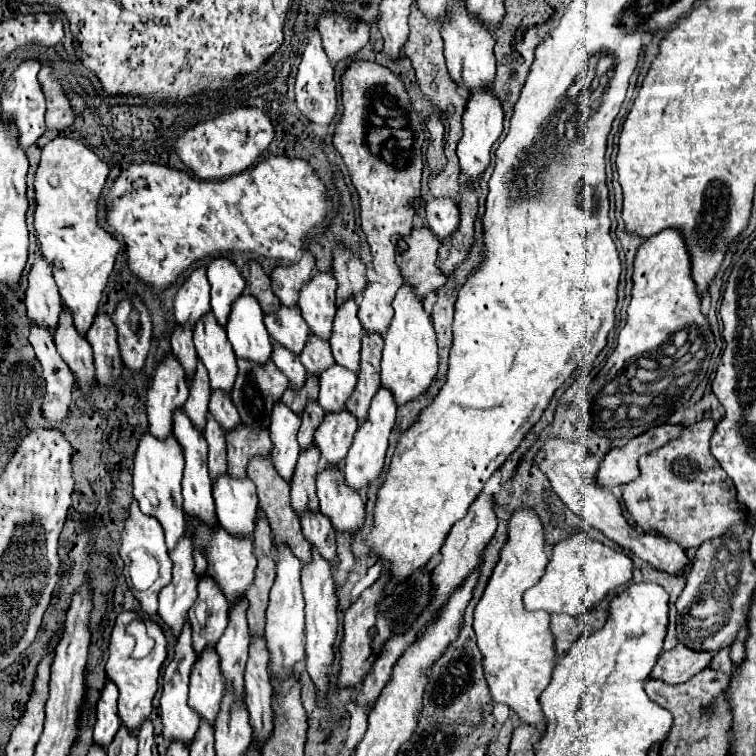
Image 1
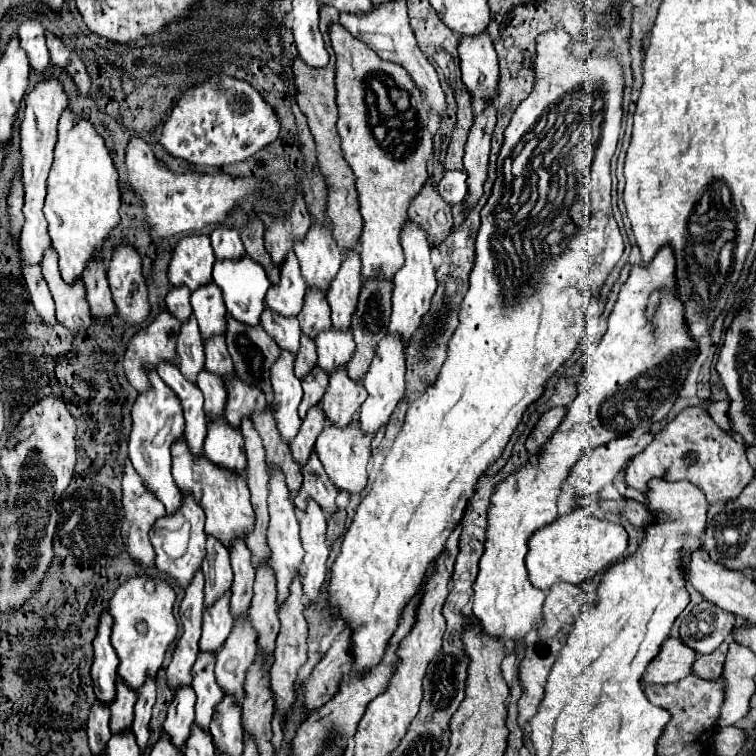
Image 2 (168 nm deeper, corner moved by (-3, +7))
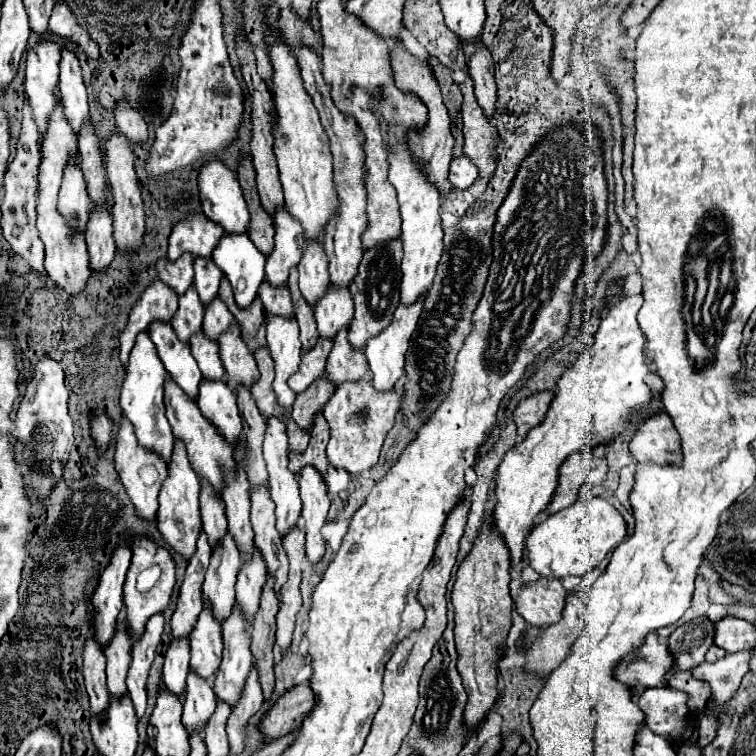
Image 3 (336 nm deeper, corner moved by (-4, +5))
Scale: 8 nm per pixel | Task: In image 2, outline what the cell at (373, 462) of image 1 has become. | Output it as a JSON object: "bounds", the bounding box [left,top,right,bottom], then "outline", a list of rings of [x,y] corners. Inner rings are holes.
{"bounds":[359,335,405,437],"outline":[[[387,335],[375,349],[375,359],[371,361],[371,367],[367,375],[363,377],[363,385],[367,389],[367,399],[361,405],[359,411],[359,427],[369,437],[375,437],[391,419],[391,413],[395,405],[405,395],[405,355],[403,355],[403,343],[395,335]]]}

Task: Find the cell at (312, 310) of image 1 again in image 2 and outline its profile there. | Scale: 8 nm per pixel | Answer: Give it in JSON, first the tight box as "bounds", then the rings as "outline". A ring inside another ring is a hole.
{"bounds":[295,223,343,293],"outline":[[[313,223],[305,239],[295,243],[295,255],[307,287],[327,293],[339,265],[343,263],[343,253],[337,249],[335,239],[331,237],[331,223]]]}

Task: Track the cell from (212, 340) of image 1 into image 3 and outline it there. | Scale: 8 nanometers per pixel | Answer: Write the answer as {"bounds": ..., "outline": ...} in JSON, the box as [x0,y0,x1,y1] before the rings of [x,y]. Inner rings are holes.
{"bounds":[194,259,222,305],"outline":[[[194,259],[194,285],[204,305],[208,305],[218,295],[218,285],[222,271],[212,263],[212,259]]]}

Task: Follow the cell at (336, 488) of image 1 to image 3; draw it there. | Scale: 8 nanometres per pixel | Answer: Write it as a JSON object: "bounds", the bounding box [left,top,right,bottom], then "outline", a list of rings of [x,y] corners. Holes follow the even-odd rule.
{"bounds":[324,379,402,473],"outline":[[[360,379],[360,383],[342,383],[336,387],[332,399],[324,405],[324,417],[330,425],[330,441],[326,447],[328,461],[350,473],[372,469],[378,463],[386,433],[394,427],[394,415],[398,413],[402,399],[402,389],[394,387],[392,391],[376,391],[368,379]]]}

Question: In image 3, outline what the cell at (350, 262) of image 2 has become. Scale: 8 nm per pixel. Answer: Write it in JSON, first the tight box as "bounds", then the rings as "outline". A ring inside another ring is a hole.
{"bounds":[298,47,366,287],"outline":[[[300,47],[298,49],[298,65],[302,69],[302,79],[304,87],[310,93],[314,107],[320,113],[322,125],[330,137],[330,151],[334,157],[334,183],[336,183],[336,193],[340,199],[340,215],[328,223],[328,231],[324,231],[324,249],[330,259],[330,281],[336,285],[348,287],[350,281],[356,275],[356,269],[360,265],[360,257],[364,253],[362,249],[362,233],[366,229],[366,185],[364,185],[364,135],[352,119],[352,115],[342,113],[330,95],[330,87],[326,79],[322,77],[320,71],[320,55],[312,47]]]}

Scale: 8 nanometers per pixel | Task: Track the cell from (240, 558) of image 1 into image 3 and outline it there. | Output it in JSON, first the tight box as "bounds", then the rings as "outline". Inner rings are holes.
{"bounds":[164,377,236,495],"outline":[[[172,377],[166,379],[166,387],[164,387],[164,403],[166,403],[166,417],[172,425],[174,437],[186,443],[186,451],[190,457],[190,463],[194,467],[194,471],[208,479],[214,489],[218,491],[218,495],[222,493],[224,481],[224,469],[234,471],[236,463],[234,463],[234,449],[228,447],[228,443],[224,443],[224,439],[220,439],[220,435],[216,435],[216,427],[212,427],[212,423],[208,423],[208,419],[204,419],[204,415],[200,415],[200,407],[196,407],[196,403],[192,403],[192,399],[188,399],[188,395],[184,395],[184,391],[180,391],[180,387],[176,387],[176,381]]]}

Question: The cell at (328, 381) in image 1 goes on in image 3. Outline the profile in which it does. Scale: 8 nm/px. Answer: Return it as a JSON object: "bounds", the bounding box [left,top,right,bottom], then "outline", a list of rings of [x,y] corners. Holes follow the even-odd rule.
{"bounds":[314,283,354,339],"outline":[[[330,283],[328,295],[324,295],[320,303],[316,303],[314,313],[316,313],[320,337],[334,339],[342,327],[350,325],[354,315],[354,303],[348,287],[340,287],[340,291],[336,291],[336,287],[332,287]]]}

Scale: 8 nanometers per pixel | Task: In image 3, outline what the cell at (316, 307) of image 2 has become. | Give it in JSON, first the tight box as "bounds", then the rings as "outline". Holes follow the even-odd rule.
{"bounds":[298,243,330,305],"outline":[[[312,243],[304,245],[304,259],[298,263],[300,271],[300,291],[310,305],[324,295],[330,279],[328,279],[328,255],[324,255],[324,247],[312,247]]]}

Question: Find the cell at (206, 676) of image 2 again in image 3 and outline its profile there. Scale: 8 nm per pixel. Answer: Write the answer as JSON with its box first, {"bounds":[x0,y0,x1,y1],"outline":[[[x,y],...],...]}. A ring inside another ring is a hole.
{"bounds":[190,611,222,679],"outline":[[[208,611],[200,613],[200,619],[196,621],[196,627],[190,635],[190,647],[192,647],[192,669],[208,679],[218,671],[218,665],[222,661],[222,633],[220,623],[208,615]]]}

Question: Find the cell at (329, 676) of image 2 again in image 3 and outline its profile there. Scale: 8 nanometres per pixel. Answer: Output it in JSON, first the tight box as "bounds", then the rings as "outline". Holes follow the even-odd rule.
{"bounds":[258,683,314,739],"outline":[[[308,683],[292,687],[282,697],[278,697],[274,707],[260,719],[258,729],[268,739],[284,737],[300,729],[312,705],[314,705],[314,693]]]}

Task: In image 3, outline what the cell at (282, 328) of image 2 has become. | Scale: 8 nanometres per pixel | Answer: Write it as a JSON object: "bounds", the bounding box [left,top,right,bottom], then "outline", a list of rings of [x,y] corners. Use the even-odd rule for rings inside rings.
{"bounds":[258,281,294,317],"outline":[[[264,281],[260,285],[258,295],[260,295],[260,299],[264,303],[264,309],[268,313],[284,315],[284,317],[294,315],[292,301],[290,301],[290,289],[288,287],[268,287],[268,281]]]}

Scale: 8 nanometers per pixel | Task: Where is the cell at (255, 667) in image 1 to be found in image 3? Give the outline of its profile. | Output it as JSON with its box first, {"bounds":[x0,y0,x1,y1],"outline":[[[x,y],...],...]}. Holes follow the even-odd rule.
{"bounds":[252,485,288,593],"outline":[[[266,485],[252,489],[252,529],[254,541],[258,543],[258,547],[262,547],[260,551],[264,555],[264,561],[268,563],[268,573],[272,573],[276,579],[278,593],[288,575],[288,555],[282,547],[280,533],[276,531],[274,503],[268,495]]]}

